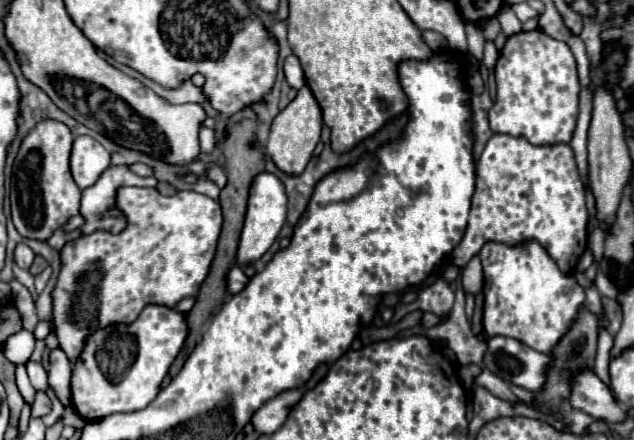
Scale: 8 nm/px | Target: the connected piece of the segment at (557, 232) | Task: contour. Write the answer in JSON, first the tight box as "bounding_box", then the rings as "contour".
{"bounding_box":[450,134,586,274],"contour":[[[494,134],[478,160],[476,190],[464,240],[452,250],[450,260],[462,268],[490,240],[504,244],[538,240],[560,270],[568,274],[586,250],[586,224],[584,184],[578,176],[570,144],[532,146],[520,136]]]}

